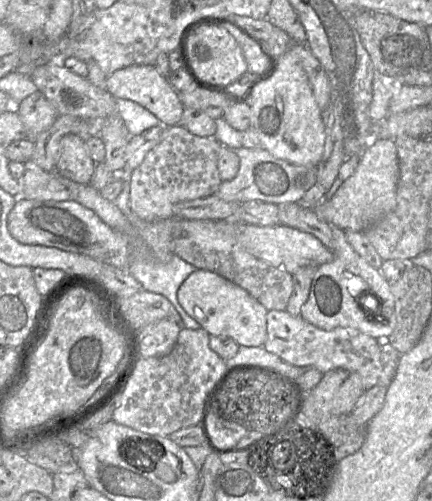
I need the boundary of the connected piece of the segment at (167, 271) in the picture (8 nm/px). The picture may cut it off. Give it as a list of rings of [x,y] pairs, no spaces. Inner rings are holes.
[[[177,255],[168,260],[134,259],[127,269],[144,291],[157,293],[166,297],[179,313],[183,327],[191,330],[200,329],[200,324],[183,309],[177,299],[177,292],[188,276],[197,270]]]

